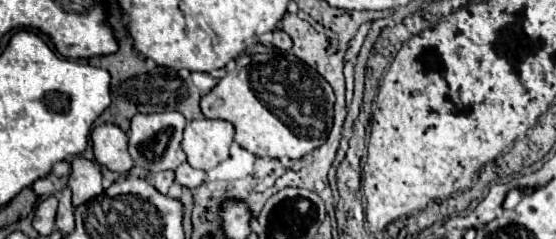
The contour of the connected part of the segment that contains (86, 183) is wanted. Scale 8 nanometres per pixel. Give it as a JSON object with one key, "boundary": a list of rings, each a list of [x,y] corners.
{"boundary":[[[83,157],[73,159],[71,175],[69,175],[69,189],[73,191],[73,205],[81,205],[97,195],[103,193],[101,187],[101,171],[99,167]]]}

